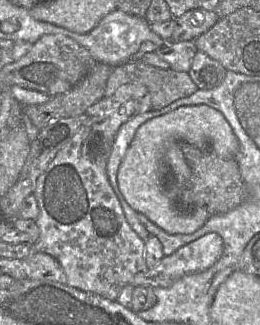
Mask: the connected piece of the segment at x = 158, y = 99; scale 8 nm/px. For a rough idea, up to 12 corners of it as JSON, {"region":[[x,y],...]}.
{"region":[[141,61],[113,67],[104,96],[140,82],[153,110],[199,89],[188,72]]}

